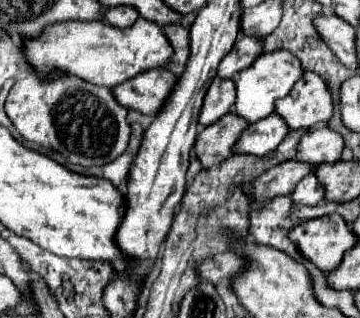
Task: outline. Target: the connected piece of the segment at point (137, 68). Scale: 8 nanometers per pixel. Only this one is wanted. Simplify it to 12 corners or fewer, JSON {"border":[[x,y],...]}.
{"border":[[146,18],[130,28],[50,24],[26,40],[34,68],[122,84],[174,50]]}

